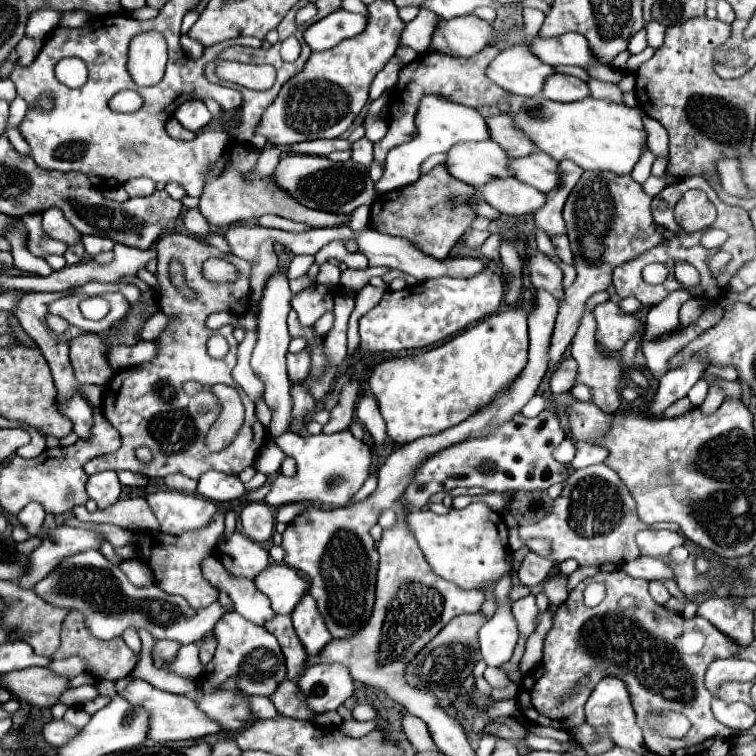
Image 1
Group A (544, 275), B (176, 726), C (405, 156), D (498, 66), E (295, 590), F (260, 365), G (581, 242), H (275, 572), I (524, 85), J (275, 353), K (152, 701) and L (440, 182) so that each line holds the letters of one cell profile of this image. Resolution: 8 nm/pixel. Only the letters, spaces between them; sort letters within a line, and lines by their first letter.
A
B K
C
D I
E H
F J
G
L

